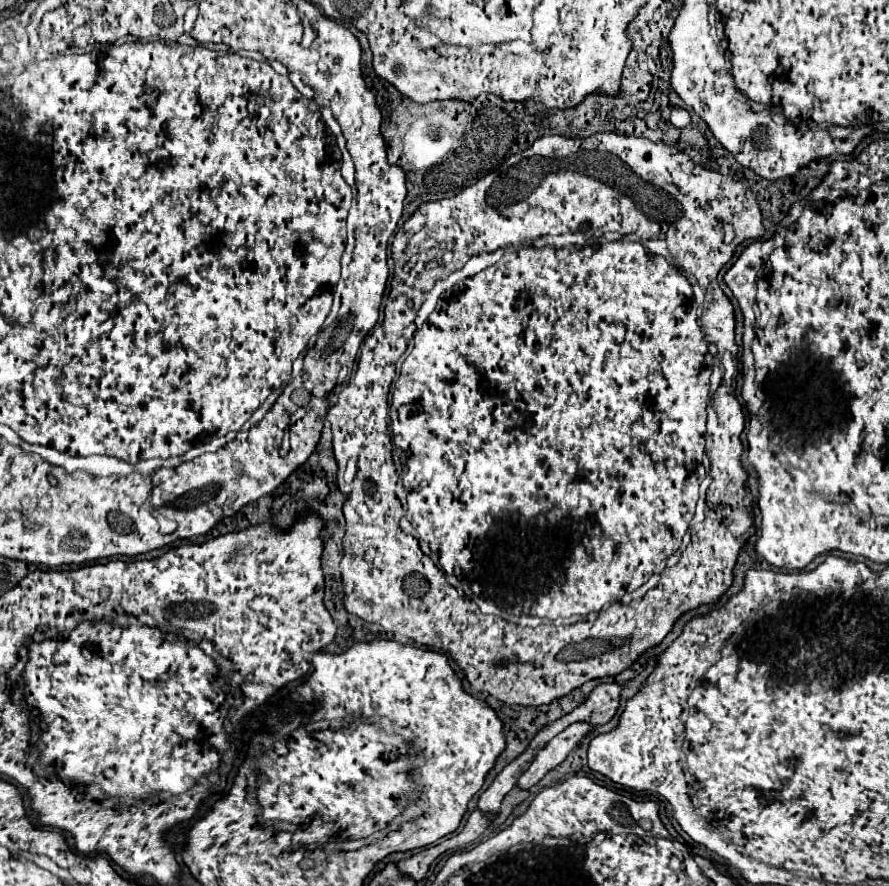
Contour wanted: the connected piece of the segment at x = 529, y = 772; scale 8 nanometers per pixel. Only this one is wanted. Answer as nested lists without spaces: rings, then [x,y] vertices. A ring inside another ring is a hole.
[[[575,722],[573,726],[567,726],[565,732],[557,734],[553,740],[549,740],[543,750],[537,752],[535,760],[531,762],[531,766],[523,772],[523,776],[519,778],[519,786],[521,788],[531,788],[533,784],[537,784],[549,770],[553,770],[555,766],[559,766],[567,754],[593,730],[593,726],[589,726],[587,722]]]

